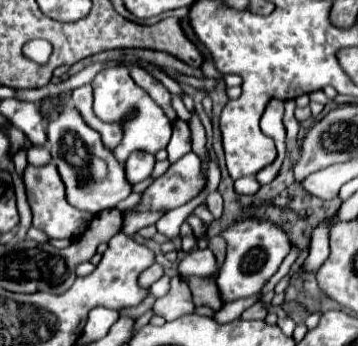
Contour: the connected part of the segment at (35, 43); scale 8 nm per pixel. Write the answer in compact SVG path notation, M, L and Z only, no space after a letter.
M35 39L27 42L22 50L27 58L38 64L45 64L51 55L52 46L47 41Z

